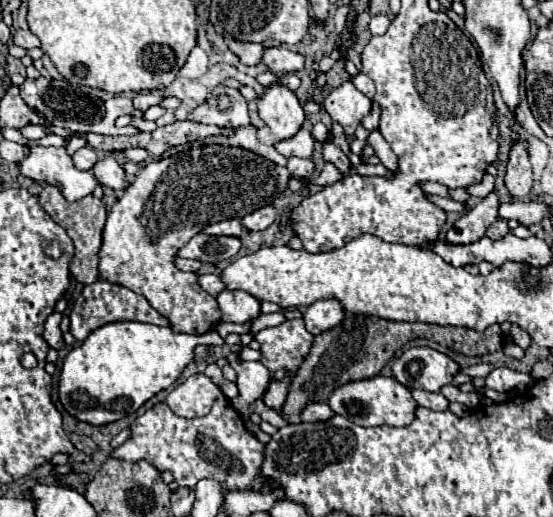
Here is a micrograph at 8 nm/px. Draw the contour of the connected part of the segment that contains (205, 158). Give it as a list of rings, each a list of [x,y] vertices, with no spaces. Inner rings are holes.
[[[221,144],[189,148],[175,156],[145,164],[139,170],[135,182],[125,190],[125,194],[111,206],[111,212],[107,214],[107,224],[103,228],[103,246],[99,250],[101,278],[113,284],[121,284],[133,290],[135,294],[145,296],[149,304],[169,320],[173,332],[205,334],[213,330],[215,322],[219,322],[219,316],[221,316],[217,300],[197,284],[197,274],[181,272],[175,266],[179,248],[183,248],[207,224],[229,220],[229,218],[241,220],[243,216],[263,206],[269,206],[275,198],[279,198],[287,190],[287,184],[291,178],[305,182],[304,178],[291,174],[285,166],[277,166],[271,160],[251,150],[221,146]]]

